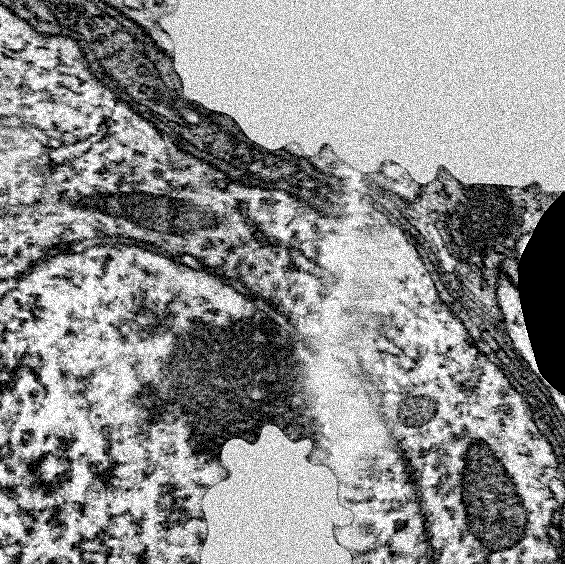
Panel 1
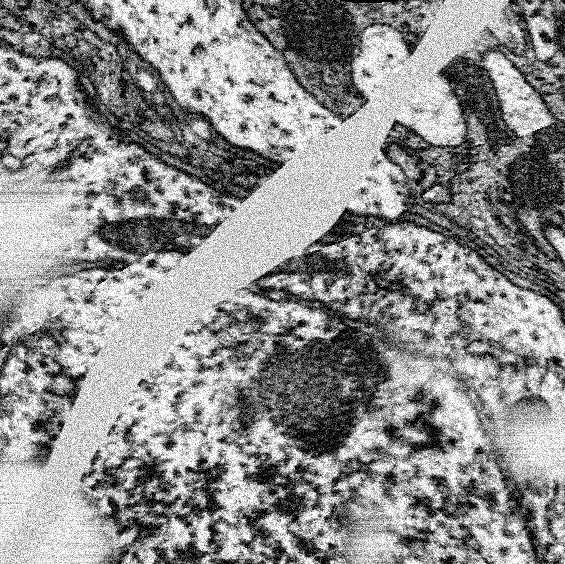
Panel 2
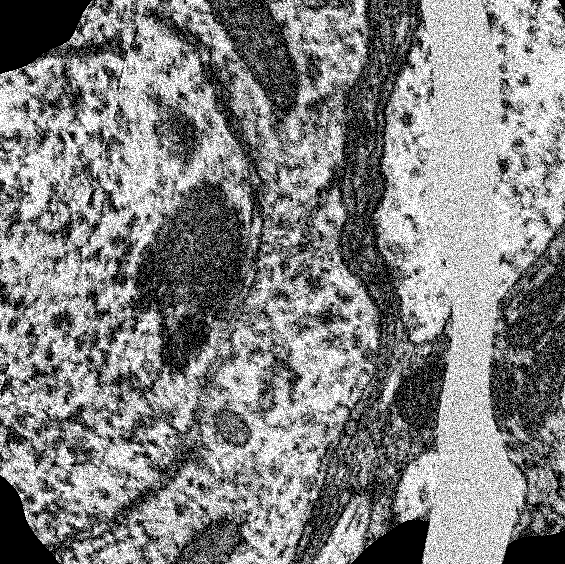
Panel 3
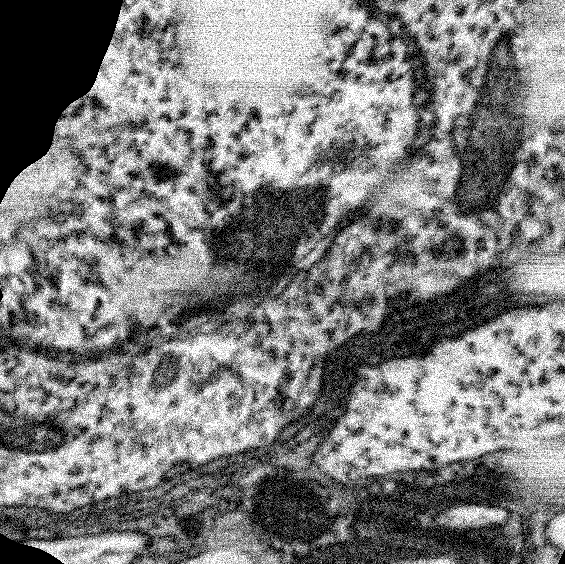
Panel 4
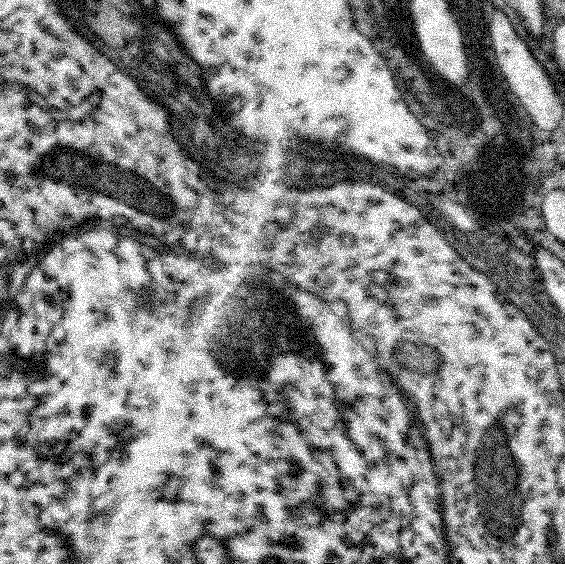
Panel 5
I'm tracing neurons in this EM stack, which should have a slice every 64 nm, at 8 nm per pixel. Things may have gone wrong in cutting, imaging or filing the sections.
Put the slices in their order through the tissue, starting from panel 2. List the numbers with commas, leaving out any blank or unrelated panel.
2, 1, 5, 3, 4

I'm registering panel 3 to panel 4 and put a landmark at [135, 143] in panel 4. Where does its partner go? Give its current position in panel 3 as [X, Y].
[9, 345]

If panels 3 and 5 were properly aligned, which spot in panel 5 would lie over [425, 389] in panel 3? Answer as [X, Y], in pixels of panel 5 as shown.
[486, 194]

